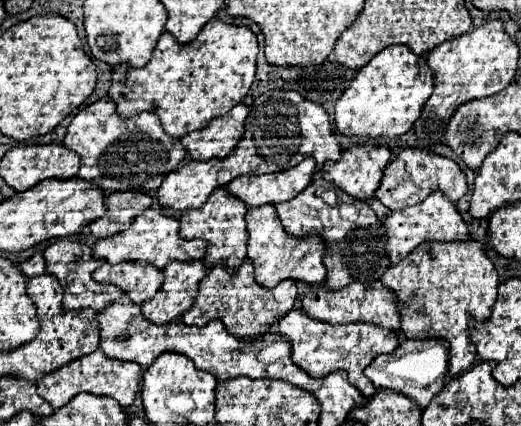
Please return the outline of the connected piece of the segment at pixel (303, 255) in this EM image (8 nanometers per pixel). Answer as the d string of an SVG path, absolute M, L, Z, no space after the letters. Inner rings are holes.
M262 205L260 209L248 209L248 259L254 263L256 281L264 287L276 287L284 279L296 279L306 283L322 283L326 279L324 265L324 241L320 235L292 237L280 225L272 205Z

